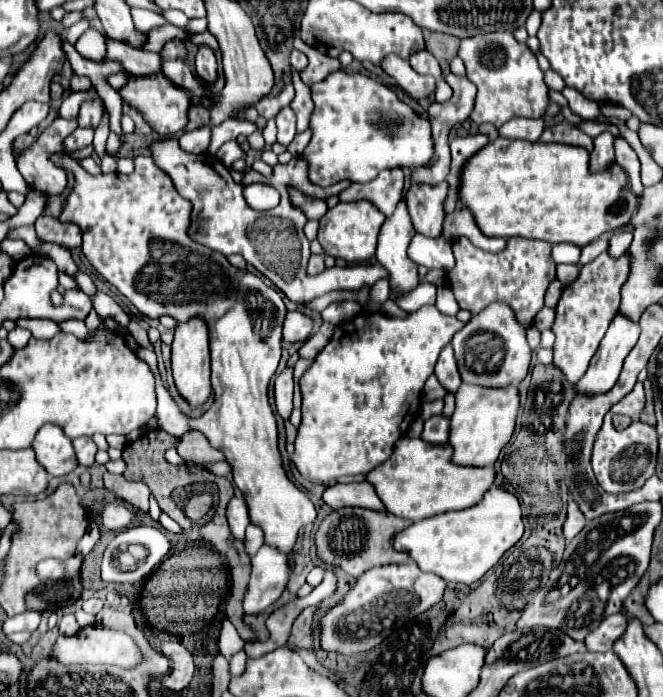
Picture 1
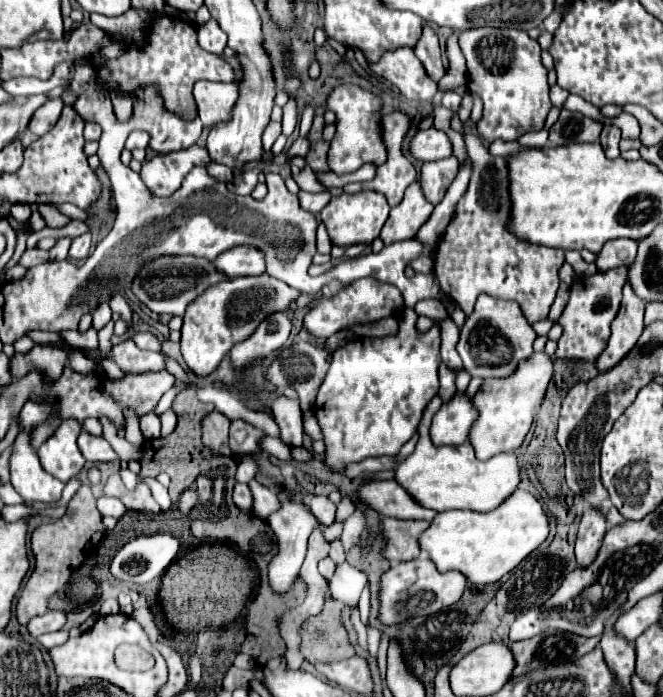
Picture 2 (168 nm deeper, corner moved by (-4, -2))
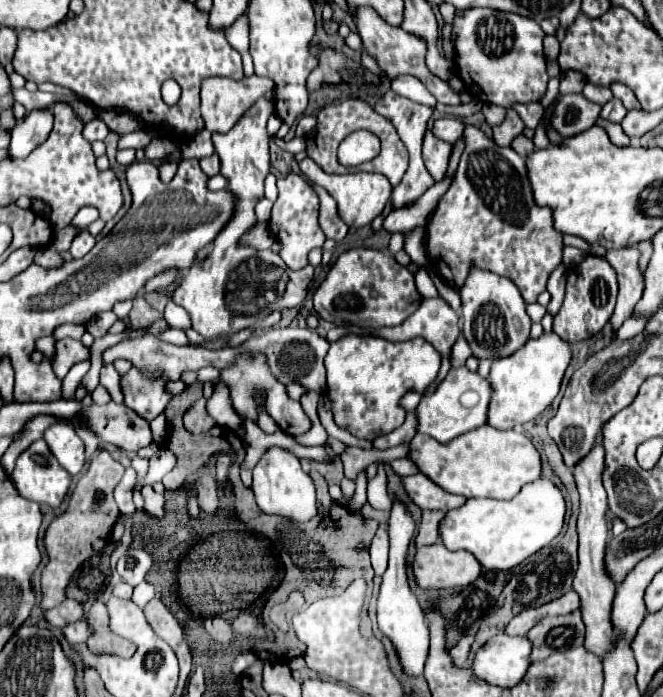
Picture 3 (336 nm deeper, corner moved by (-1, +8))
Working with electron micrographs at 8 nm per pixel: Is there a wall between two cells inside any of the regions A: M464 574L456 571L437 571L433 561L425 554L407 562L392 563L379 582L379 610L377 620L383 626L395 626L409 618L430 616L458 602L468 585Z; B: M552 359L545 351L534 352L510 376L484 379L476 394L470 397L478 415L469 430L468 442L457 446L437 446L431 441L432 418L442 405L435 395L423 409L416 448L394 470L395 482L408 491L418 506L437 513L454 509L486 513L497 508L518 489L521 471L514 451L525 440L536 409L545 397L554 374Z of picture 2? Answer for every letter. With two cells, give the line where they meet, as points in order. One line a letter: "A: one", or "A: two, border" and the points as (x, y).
A: one
B: two, border (468, 442), (471, 444), (475, 456), (482, 460), (501, 452), (513, 453)

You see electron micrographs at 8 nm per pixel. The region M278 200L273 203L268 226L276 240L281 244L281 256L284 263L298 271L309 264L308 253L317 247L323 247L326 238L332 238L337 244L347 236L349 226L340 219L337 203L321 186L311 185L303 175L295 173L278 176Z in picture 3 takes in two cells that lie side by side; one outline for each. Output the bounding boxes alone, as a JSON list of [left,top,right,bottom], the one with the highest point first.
[[268,173,327,271],[312,185,349,244]]

